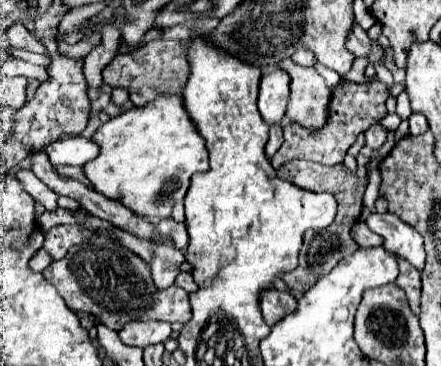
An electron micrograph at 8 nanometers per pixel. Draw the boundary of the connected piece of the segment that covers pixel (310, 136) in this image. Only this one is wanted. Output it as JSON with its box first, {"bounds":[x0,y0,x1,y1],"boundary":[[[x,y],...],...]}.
{"bounds":[272,80,388,168],"boundary":[[[372,80],[368,84],[354,84],[354,82],[338,82],[338,86],[332,88],[330,104],[328,104],[328,118],[326,124],[320,130],[310,130],[300,126],[298,122],[290,122],[284,126],[284,144],[272,158],[272,166],[280,168],[282,164],[294,160],[294,158],[304,158],[312,160],[318,164],[340,164],[348,152],[348,148],[356,142],[358,134],[366,132],[372,124],[380,122],[388,112],[386,112],[386,102],[388,98],[388,86],[382,84],[380,80]]]}

